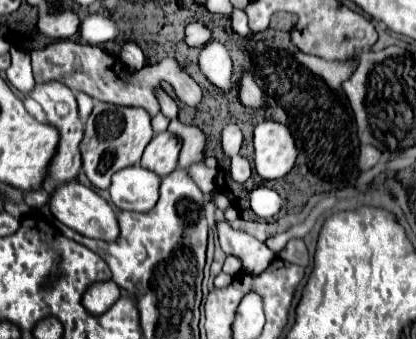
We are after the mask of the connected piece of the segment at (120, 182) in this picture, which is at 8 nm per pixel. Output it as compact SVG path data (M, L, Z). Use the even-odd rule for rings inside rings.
M127 166L113 174L111 182L111 202L119 210L149 212L159 198L159 176L151 170L137 166Z

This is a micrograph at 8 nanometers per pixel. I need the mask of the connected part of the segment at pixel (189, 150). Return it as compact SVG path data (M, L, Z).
M187 126L187 136L183 138L183 150L179 156L179 168L187 168L193 162L205 162L209 168L217 168L217 158L205 156L205 134L197 126Z

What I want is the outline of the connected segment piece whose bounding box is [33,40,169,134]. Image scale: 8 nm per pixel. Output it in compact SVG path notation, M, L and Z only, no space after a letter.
M57 40L57 42L45 46L43 50L33 52L33 74L35 74L37 84L57 80L57 82L67 84L67 88L71 88L75 92L85 92L99 102L145 108L149 112L149 116L155 116L153 118L155 134L165 132L169 126L169 120L163 114L159 114L157 88L159 88L161 76L165 74L163 66L159 66L159 64L145 66L145 70L129 74L115 56L103 52L97 46L89 46L89 44L81 44L81 42L73 42L73 40Z

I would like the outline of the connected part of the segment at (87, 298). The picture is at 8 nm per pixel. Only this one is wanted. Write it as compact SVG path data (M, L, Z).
M113 280L93 282L83 294L83 306L91 314L103 314L117 302L119 296L121 296L121 290Z

